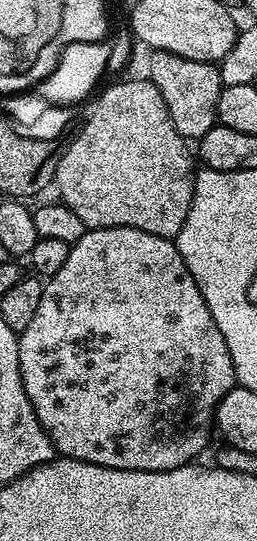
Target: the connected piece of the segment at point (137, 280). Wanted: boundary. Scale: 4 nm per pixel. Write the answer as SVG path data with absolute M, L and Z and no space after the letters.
M94 227L86 230L84 237L79 242L70 246L69 252L67 253L67 261L64 262L63 269L59 269L59 273L48 276L47 282L42 289L42 296L39 299L39 307L35 311L34 317L28 322L27 327L19 332L17 345L19 347L19 373L23 379L23 389L35 409L35 417L39 417L39 425L43 425L47 437L53 442L54 452L58 456L67 459L87 461L91 465L103 465L111 469L166 471L167 469L175 469L176 467L192 464L196 460L193 458L208 445L209 434L214 434L215 416L217 414L219 401L223 401L223 397L227 397L227 393L232 387L238 386L235 365L231 361L231 353L227 353L227 341L223 341L223 333L219 333L219 325L215 325L215 317L211 317L211 309L207 309L207 301L203 301L203 293L199 293L199 285L195 285L195 277L193 276L192 270L183 261L176 242L172 239L155 237L155 233L143 233L143 229L135 229L134 227Z

